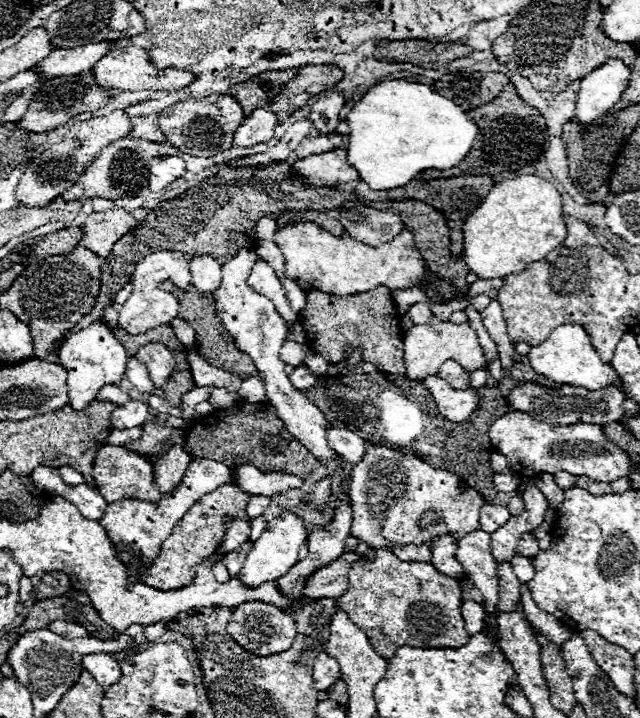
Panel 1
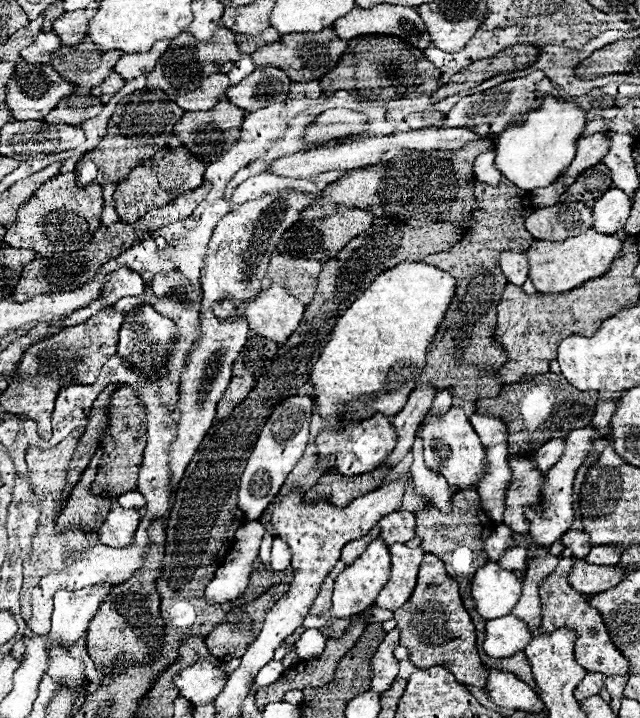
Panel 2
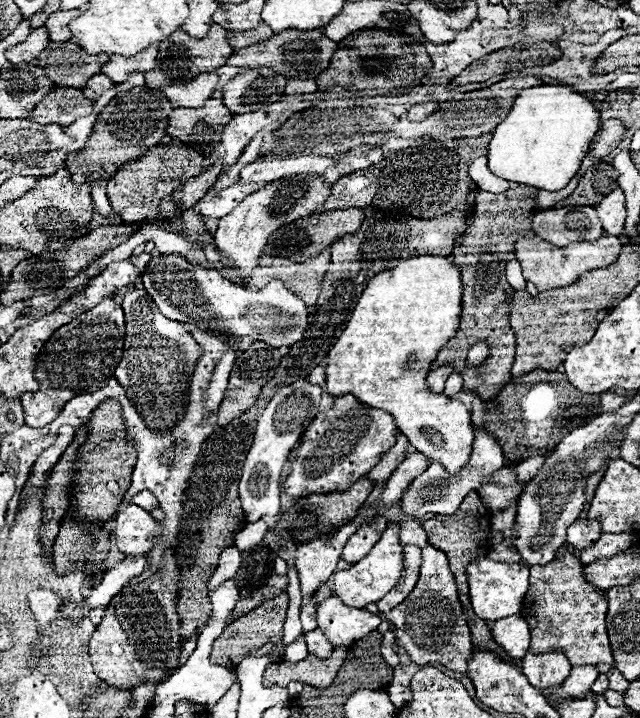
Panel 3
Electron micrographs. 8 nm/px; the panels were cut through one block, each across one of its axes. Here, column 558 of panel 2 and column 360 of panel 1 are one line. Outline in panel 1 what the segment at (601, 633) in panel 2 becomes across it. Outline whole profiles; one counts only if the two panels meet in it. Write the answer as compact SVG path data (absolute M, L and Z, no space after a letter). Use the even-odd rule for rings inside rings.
M386 548L374 550L374 560L352 566L348 582L348 590L338 598L338 606L364 630L376 654L386 660L400 646L458 648L470 638L460 614L460 582L438 574L426 562L402 562Z

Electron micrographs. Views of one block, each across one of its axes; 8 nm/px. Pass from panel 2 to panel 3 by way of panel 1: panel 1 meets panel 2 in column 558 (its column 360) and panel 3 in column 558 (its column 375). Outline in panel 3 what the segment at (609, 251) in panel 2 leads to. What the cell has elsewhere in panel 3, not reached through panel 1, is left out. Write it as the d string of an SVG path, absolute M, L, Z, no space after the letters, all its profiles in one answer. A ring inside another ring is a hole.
M538 236L532 238L520 238L516 242L516 258L522 264L524 278L532 282L540 292L556 290L574 284L582 274L598 268L608 268L612 262L616 262L616 256L620 254L622 240L618 236L600 236L594 242L572 242L568 246L554 246Z

